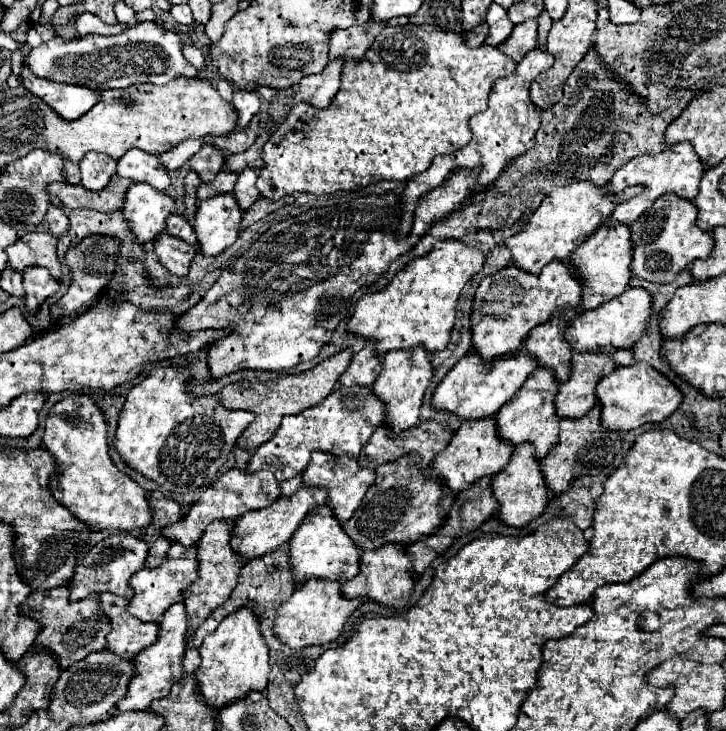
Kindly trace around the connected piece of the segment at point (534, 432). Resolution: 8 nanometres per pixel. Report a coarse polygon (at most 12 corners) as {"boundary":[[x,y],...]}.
{"boundary":[[537,368],[495,414],[497,434],[531,442],[543,460],[557,444],[559,384]]}

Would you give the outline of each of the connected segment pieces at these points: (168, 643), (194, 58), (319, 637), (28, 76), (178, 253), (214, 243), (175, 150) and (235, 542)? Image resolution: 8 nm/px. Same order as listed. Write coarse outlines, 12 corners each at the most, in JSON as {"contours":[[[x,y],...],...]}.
{"contours":[[[187,612],[159,620],[157,642],[135,656],[117,710],[147,710],[183,676]],[[185,45],[184,57],[198,70],[205,65],[203,53]],[[309,580],[275,612],[295,650],[337,640],[361,606],[341,582]],[[23,66],[23,86],[63,120],[99,102],[97,92],[37,78]],[[163,232],[155,240],[159,262],[185,276],[195,256],[191,244]],[[233,194],[197,204],[193,230],[203,256],[231,246],[243,212]],[[185,140],[161,154],[163,168],[179,170],[201,148],[201,140]],[[323,488],[289,498],[235,520],[229,540],[247,560],[275,552],[305,514],[325,504]]]}

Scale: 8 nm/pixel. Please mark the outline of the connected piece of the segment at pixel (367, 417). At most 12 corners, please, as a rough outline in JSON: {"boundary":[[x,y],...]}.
{"boundary":[[369,386],[285,416],[247,462],[281,484],[311,452],[357,458],[383,424]]}

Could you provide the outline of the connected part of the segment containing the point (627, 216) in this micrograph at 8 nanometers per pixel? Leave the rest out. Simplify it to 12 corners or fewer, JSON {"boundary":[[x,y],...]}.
{"boundary":[[685,142],[637,156],[603,190],[643,186],[619,204],[609,226],[631,224],[659,196],[693,200],[703,168]]}

